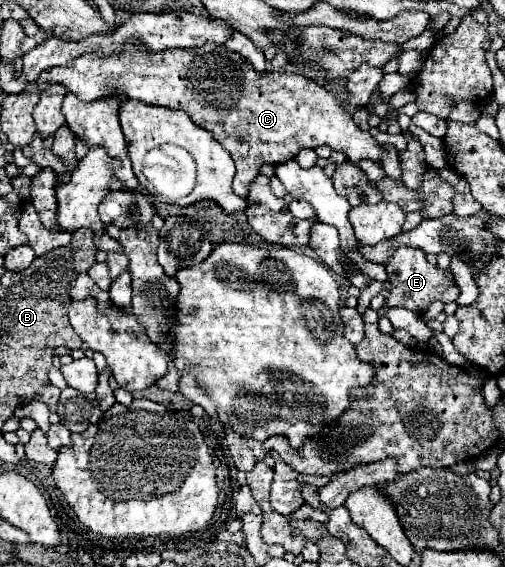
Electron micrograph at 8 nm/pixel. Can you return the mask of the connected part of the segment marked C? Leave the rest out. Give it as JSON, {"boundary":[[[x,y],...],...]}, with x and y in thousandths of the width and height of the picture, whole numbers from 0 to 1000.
{"boundary":[[[255,78],[251,88],[244,88],[232,99],[196,102],[192,95],[168,95],[152,102],[152,109],[137,120],[89,123],[79,131],[73,146],[81,162],[99,148],[125,148],[164,180],[184,180],[244,162],[251,173],[279,176],[295,187],[323,187],[323,190],[370,198],[390,222],[414,229],[414,236],[422,236],[422,243],[457,272],[469,293],[469,307],[461,317],[461,335],[469,346],[489,346],[493,325],[513,307],[517,289],[568,286],[584,279],[584,272],[596,261],[628,261],[648,254],[655,265],[683,268],[695,286],[711,286],[719,279],[754,286],[754,272],[758,272],[758,261],[739,247],[739,240],[731,233],[719,233],[699,215],[695,201],[640,152],[604,138],[600,131],[580,131],[580,127],[513,131],[501,123],[501,116],[493,116],[493,109],[485,109],[485,102],[477,102],[469,92],[450,88],[446,81],[406,78],[386,88],[299,92],[287,88],[279,78]]]}

